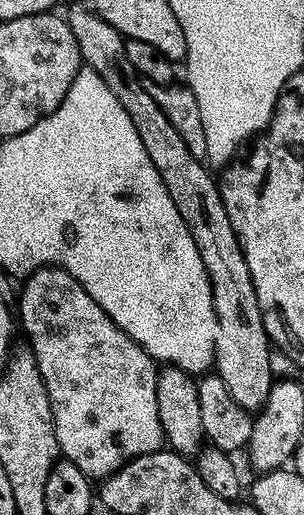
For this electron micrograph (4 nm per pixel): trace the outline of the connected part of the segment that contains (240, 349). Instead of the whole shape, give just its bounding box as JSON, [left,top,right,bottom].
[98,21,274,412]

